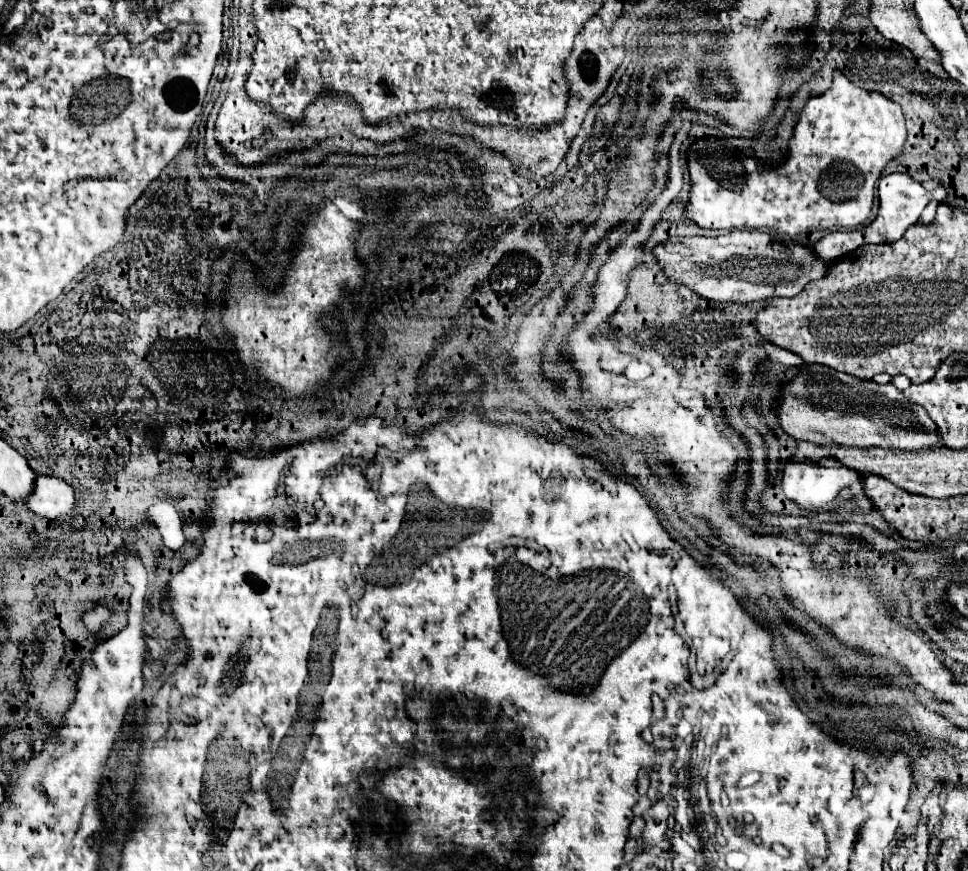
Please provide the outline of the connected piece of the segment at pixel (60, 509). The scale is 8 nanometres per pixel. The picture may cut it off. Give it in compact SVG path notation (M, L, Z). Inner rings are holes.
M36 475L34 491L26 497L24 503L30 511L56 521L74 507L74 489L58 477Z

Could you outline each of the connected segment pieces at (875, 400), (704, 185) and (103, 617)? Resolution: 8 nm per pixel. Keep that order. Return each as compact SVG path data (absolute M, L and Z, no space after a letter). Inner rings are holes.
M810 365L802 371L802 379L786 383L782 391L790 391L794 399L780 405L778 419L782 429L794 437L818 447L844 445L844 447L882 447L896 451L924 451L944 447L938 437L936 423L928 417L926 409L908 399L894 385L878 385L874 381L856 379L846 373L822 365Z
M834 71L832 87L824 95L806 103L790 141L790 155L782 165L766 167L756 159L722 159L714 155L692 159L692 153L688 153L692 187L686 217L690 217L700 227L716 231L770 229L788 237L796 237L798 233L814 229L824 231L832 227L864 225L874 205L874 191L876 181L880 179L880 171L902 151L904 141L906 127L898 103L886 99L884 95L862 91L860 87L854 87L840 71Z
M96 603L90 611L86 611L82 615L82 623L86 625L86 629L90 631L90 635L98 635L100 627L112 617L112 613L108 613L110 609L108 607L102 607L100 603Z

